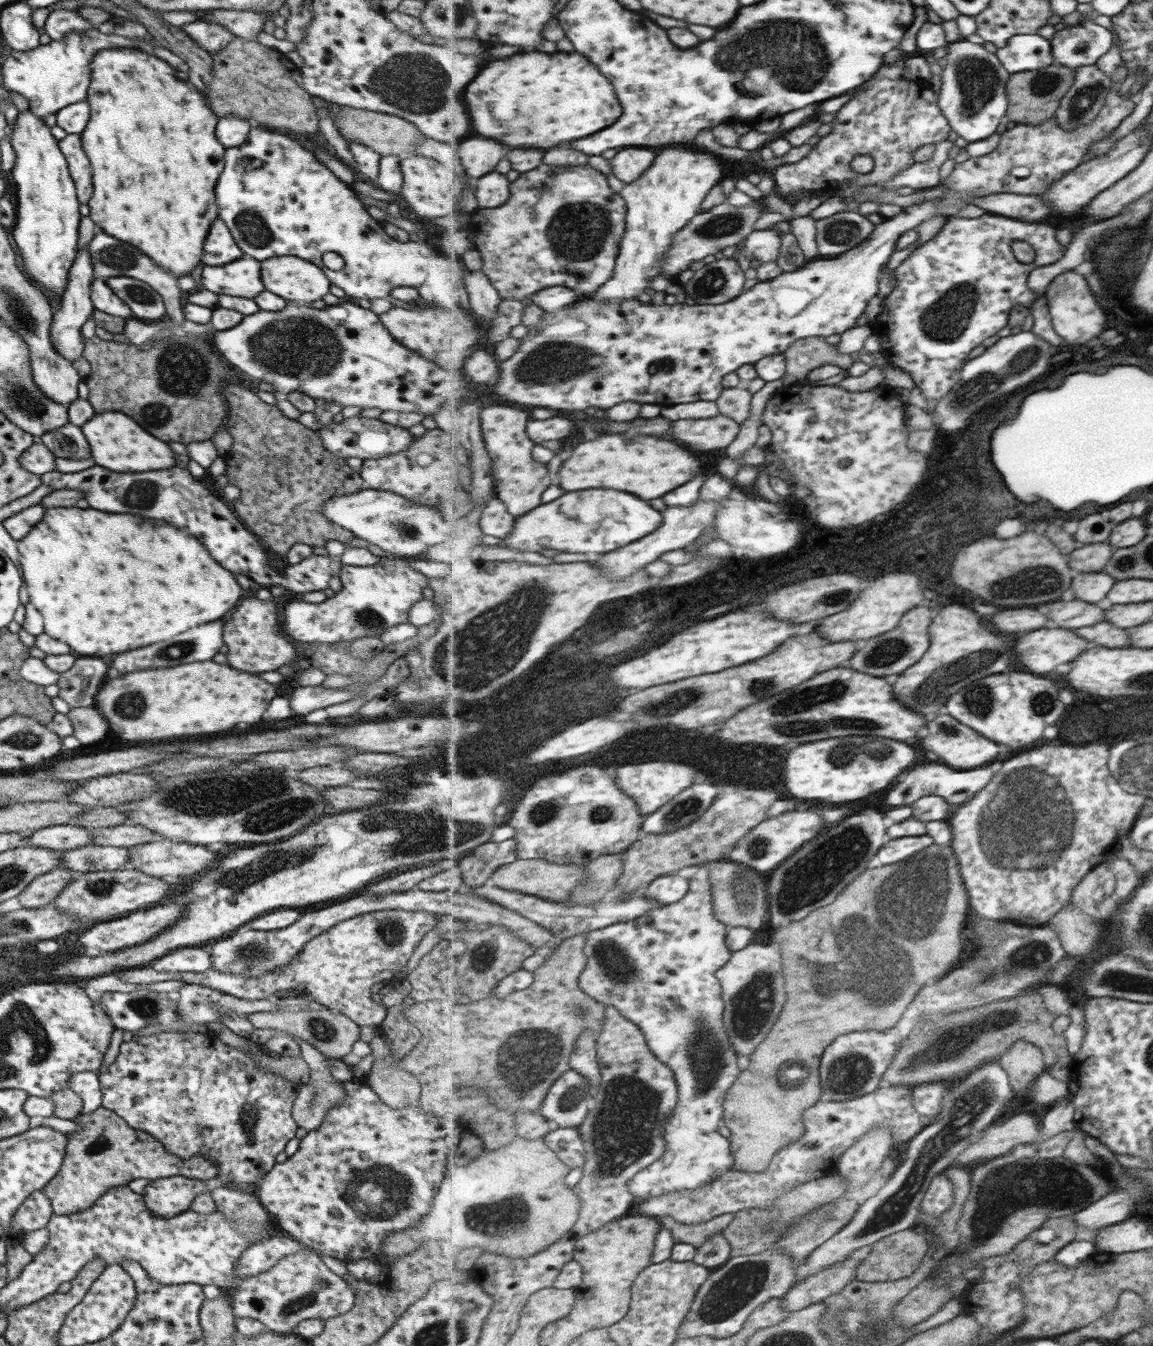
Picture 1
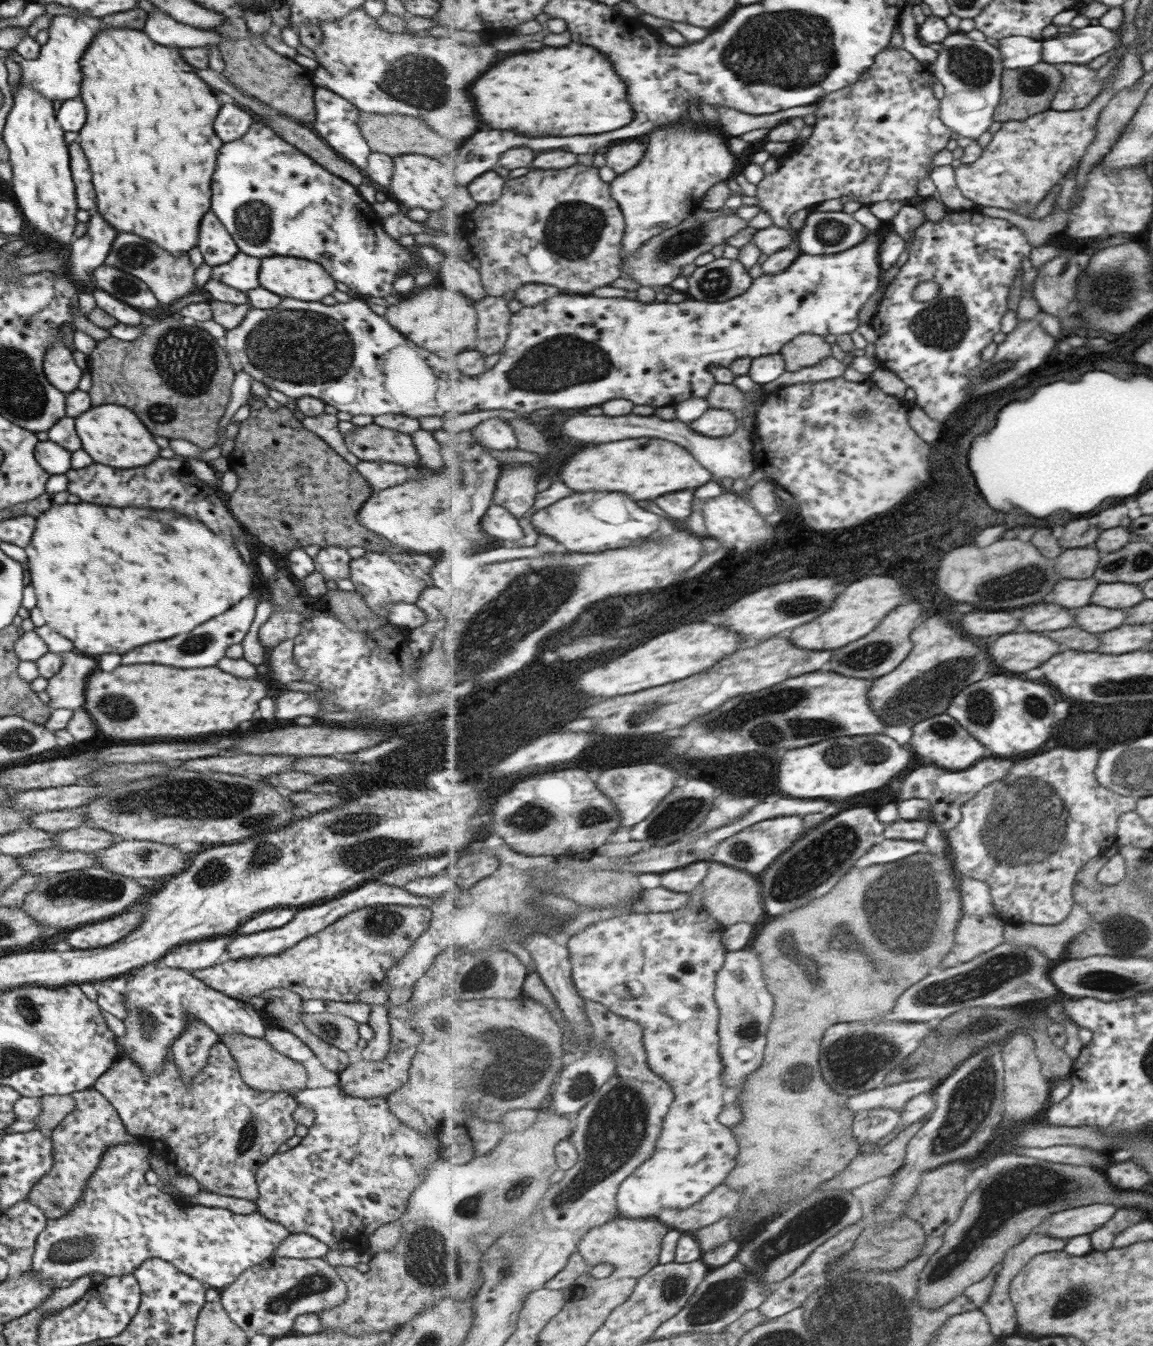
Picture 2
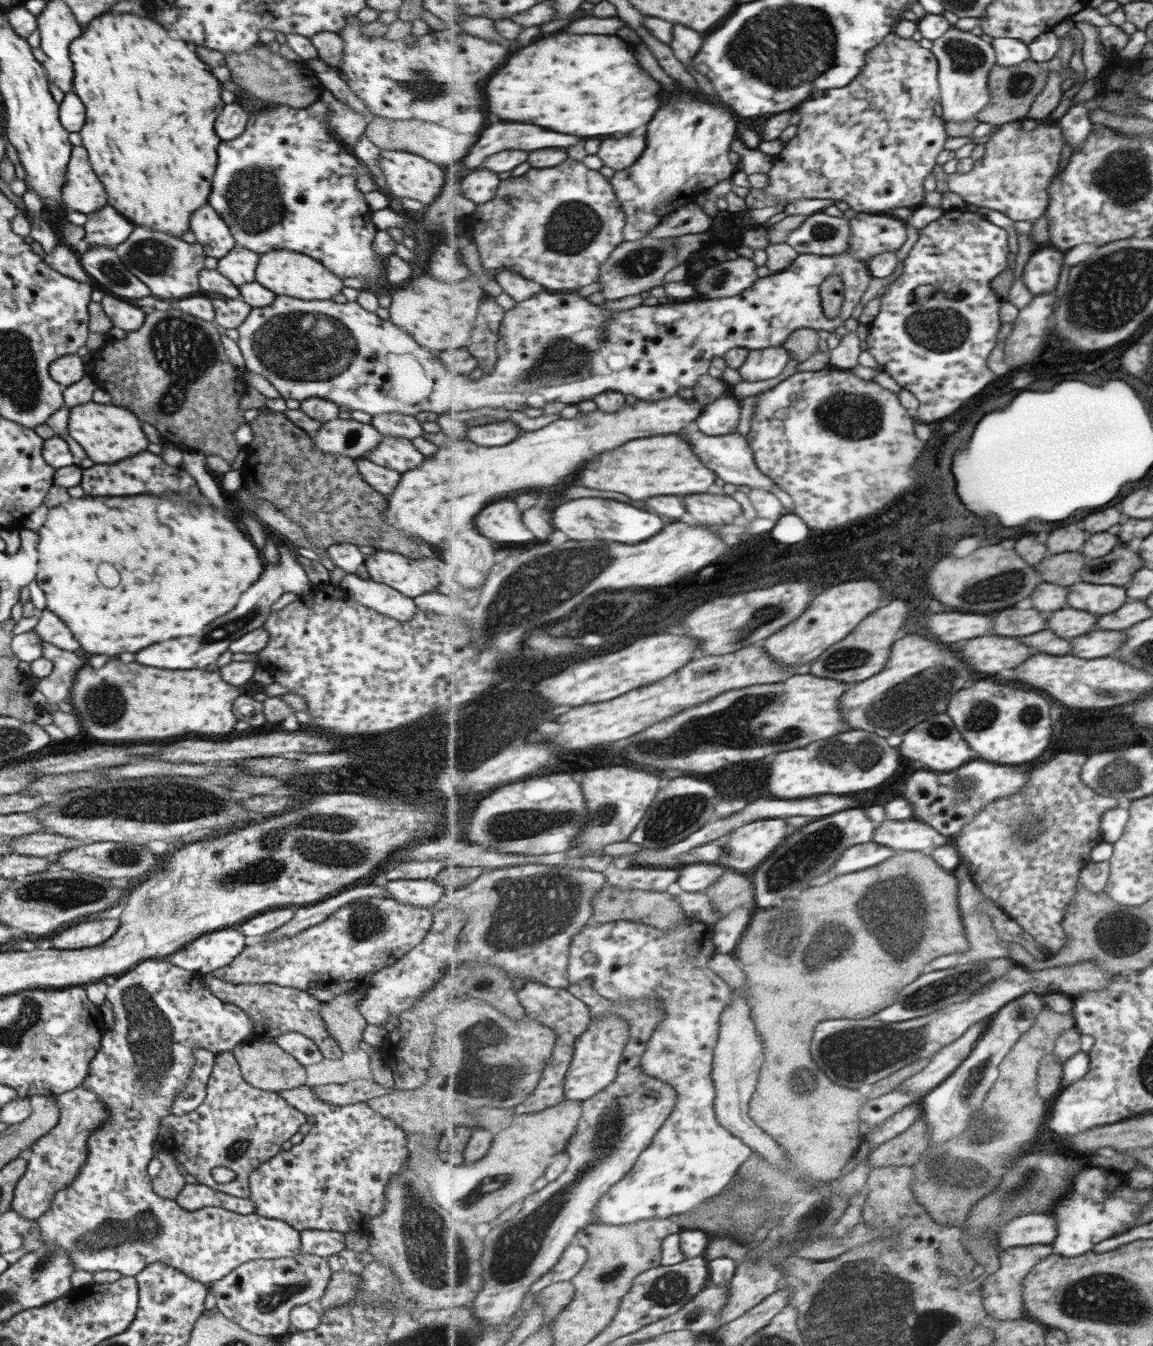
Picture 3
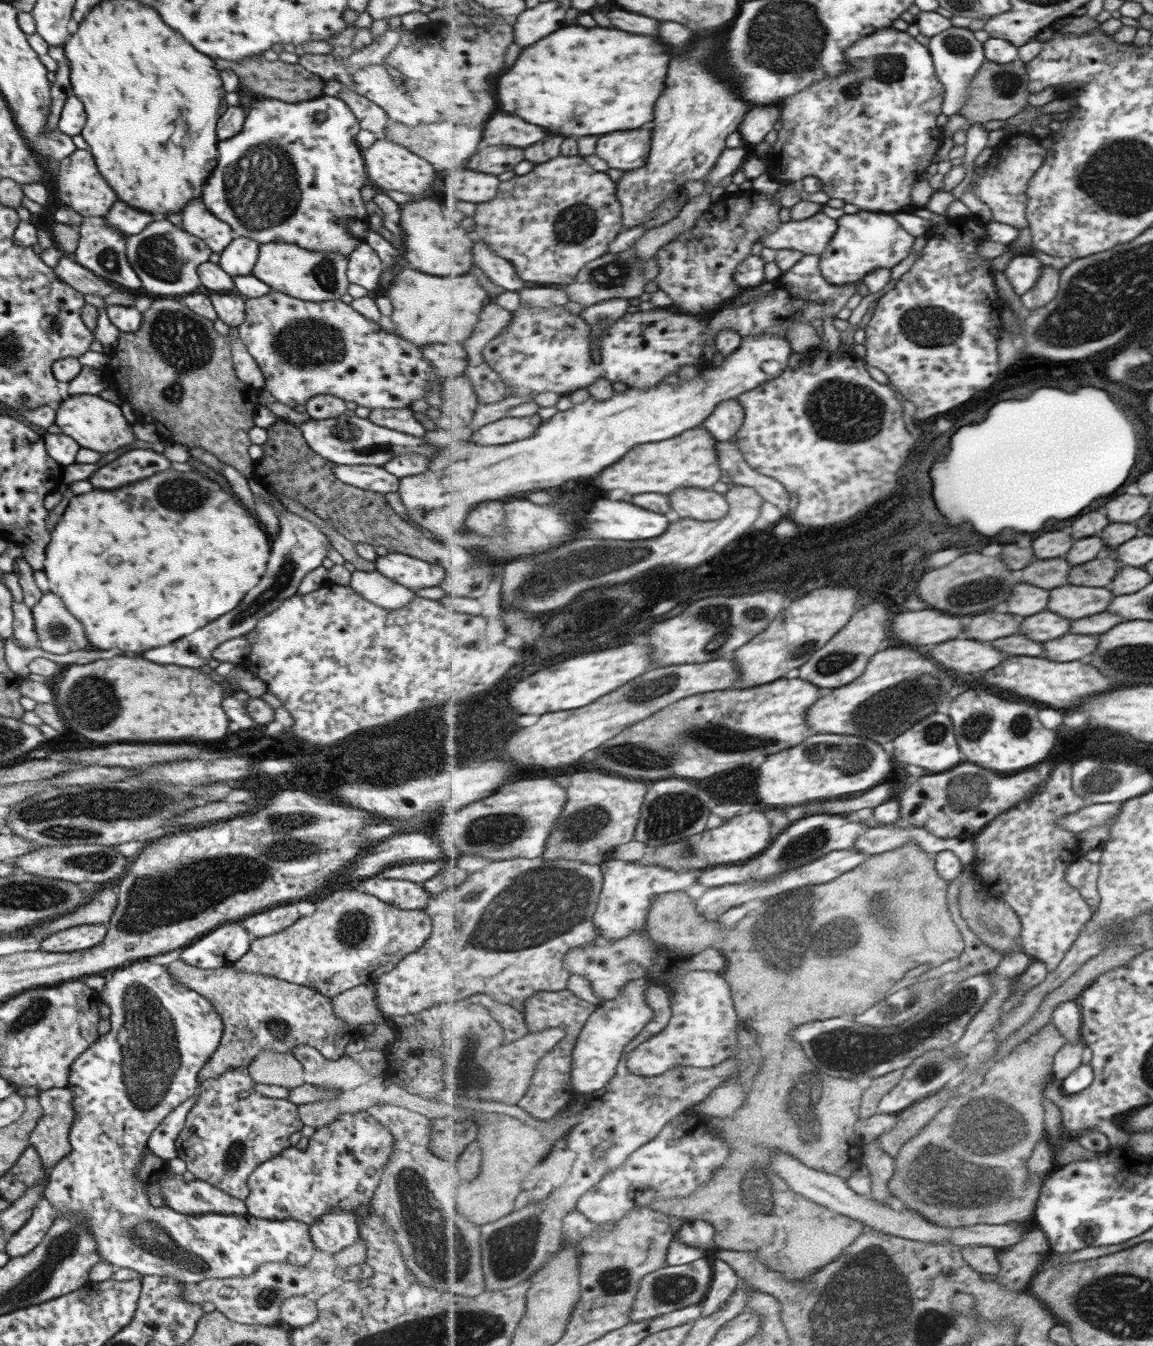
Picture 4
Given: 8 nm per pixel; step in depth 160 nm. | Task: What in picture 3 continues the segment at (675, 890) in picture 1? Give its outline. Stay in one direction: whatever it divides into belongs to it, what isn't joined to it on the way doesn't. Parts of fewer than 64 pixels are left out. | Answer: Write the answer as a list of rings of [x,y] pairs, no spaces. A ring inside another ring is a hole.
[[[687,861],[680,868],[681,872],[677,883],[683,891],[687,892],[705,892],[727,872],[727,868],[723,868],[723,866],[693,864],[692,861]]]

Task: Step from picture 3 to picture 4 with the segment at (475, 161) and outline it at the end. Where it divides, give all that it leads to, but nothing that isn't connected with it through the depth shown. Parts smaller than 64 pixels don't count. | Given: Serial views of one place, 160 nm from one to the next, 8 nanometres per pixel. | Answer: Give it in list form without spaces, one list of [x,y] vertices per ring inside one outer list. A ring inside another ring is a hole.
[[[497,114],[493,116],[484,126],[484,143],[489,146],[505,144],[505,146],[519,146],[527,148],[541,138],[545,138],[545,130],[539,126],[533,126],[517,116]]]

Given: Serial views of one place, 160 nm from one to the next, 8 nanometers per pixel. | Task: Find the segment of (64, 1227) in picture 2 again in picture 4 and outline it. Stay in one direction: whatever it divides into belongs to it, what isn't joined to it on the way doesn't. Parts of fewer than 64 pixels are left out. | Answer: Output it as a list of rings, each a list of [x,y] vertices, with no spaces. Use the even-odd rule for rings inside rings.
[[[147,960],[133,961],[127,966],[115,968],[111,974],[111,979],[105,981],[100,975],[89,975],[81,979],[89,988],[98,991],[101,1003],[109,1007],[110,1030],[98,1035],[89,1047],[85,1048],[70,1066],[70,1072],[67,1077],[67,1088],[71,1091],[72,1108],[74,1108],[74,1119],[72,1120],[71,1130],[68,1140],[71,1150],[67,1152],[67,1156],[63,1156],[55,1168],[51,1168],[48,1172],[48,1179],[45,1182],[42,1197],[49,1200],[51,1205],[59,1215],[77,1215],[82,1225],[92,1234],[92,1239],[96,1242],[97,1256],[101,1262],[109,1262],[111,1266],[118,1268],[127,1268],[140,1275],[155,1275],[171,1277],[176,1282],[190,1285],[192,1283],[201,1282],[205,1279],[215,1278],[231,1278],[233,1276],[249,1276],[255,1272],[259,1265],[264,1263],[281,1263],[291,1264],[295,1266],[307,1266],[316,1248],[311,1242],[309,1236],[308,1224],[299,1222],[297,1219],[277,1219],[265,1220],[255,1218],[247,1212],[242,1215],[225,1215],[219,1213],[207,1213],[202,1215],[185,1215],[175,1212],[165,1205],[155,1207],[149,1205],[146,1196],[146,1190],[136,1178],[139,1171],[139,1164],[143,1160],[143,1152],[151,1132],[158,1127],[158,1124],[167,1116],[178,1104],[185,1102],[188,1098],[194,1096],[196,1086],[198,1086],[198,1072],[207,1062],[211,1053],[217,1048],[220,1038],[225,1033],[220,1014],[215,1012],[211,1003],[200,994],[192,991],[190,988],[183,986],[170,977],[170,973],[166,971],[166,967],[149,963]]]

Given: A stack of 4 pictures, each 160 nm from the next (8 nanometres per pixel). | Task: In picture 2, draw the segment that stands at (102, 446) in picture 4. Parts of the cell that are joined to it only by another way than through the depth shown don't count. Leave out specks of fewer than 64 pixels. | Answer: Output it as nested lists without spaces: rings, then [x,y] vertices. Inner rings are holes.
[[[113,403],[90,406],[74,418],[74,429],[81,440],[81,450],[85,450],[93,462],[111,468],[135,468],[157,458],[157,444],[151,440],[151,433],[128,408]]]

